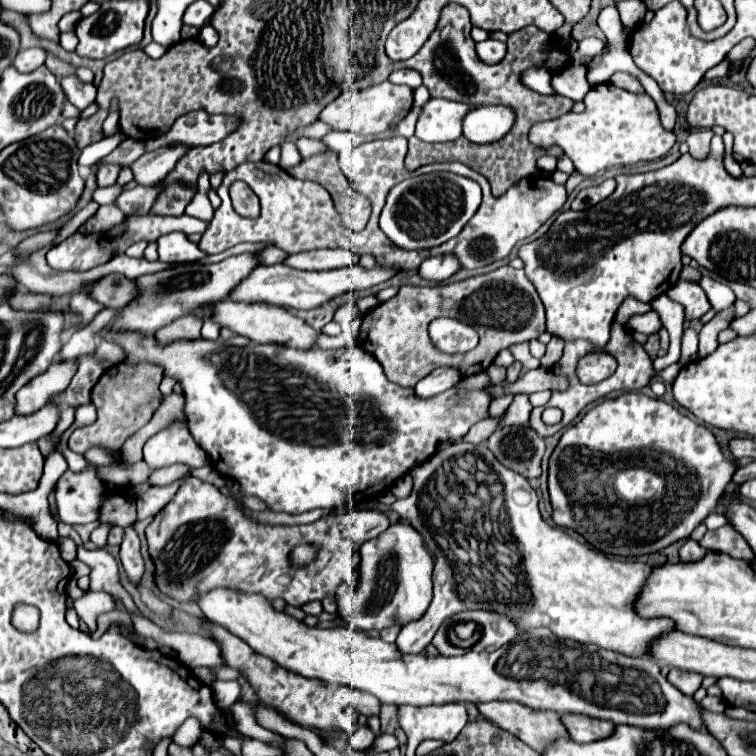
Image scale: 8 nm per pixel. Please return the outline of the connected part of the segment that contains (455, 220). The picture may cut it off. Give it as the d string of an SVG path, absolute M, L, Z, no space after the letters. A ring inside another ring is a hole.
M433 172L399 182L387 196L379 226L387 238L403 250L429 250L453 236L471 220L481 204L481 186L465 176L451 172Z

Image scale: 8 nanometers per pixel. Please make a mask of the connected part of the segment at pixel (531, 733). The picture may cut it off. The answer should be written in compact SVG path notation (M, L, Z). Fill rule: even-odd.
M481 702L477 708L493 724L521 738L537 752L561 736L569 738L569 732L565 732L565 726L561 724L561 716L557 712L535 712L517 702Z

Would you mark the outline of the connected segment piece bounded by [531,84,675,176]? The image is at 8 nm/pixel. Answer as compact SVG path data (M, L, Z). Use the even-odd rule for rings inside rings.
M601 84L591 88L583 102L587 106L583 114L569 112L561 118L533 124L531 144L539 148L549 148L553 144L561 146L575 168L589 176L611 166L659 160L675 144L675 134L663 130L656 104L646 93L634 94L613 84Z

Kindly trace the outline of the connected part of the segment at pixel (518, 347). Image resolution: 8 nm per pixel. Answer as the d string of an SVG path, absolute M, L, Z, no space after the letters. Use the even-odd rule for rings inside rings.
M528 342L512 345L509 349L514 359L523 364L522 372L527 372L541 366L540 360L531 355Z

